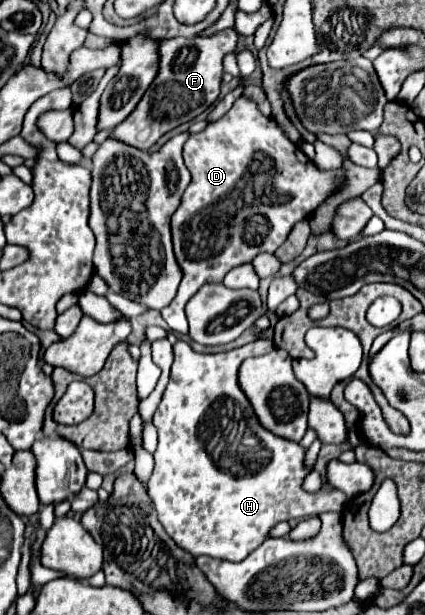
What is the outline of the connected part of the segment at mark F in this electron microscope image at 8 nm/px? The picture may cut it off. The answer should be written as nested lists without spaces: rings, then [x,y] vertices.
[[[235,29],[217,31],[209,37],[175,37],[161,41],[161,73],[157,81],[153,81],[151,89],[147,89],[145,97],[137,105],[135,113],[131,113],[123,123],[119,123],[113,131],[113,137],[133,145],[137,149],[147,151],[151,145],[159,141],[161,135],[175,129],[181,123],[195,119],[207,107],[215,103],[219,97],[219,85],[223,77],[223,57],[237,49],[237,33]]]

